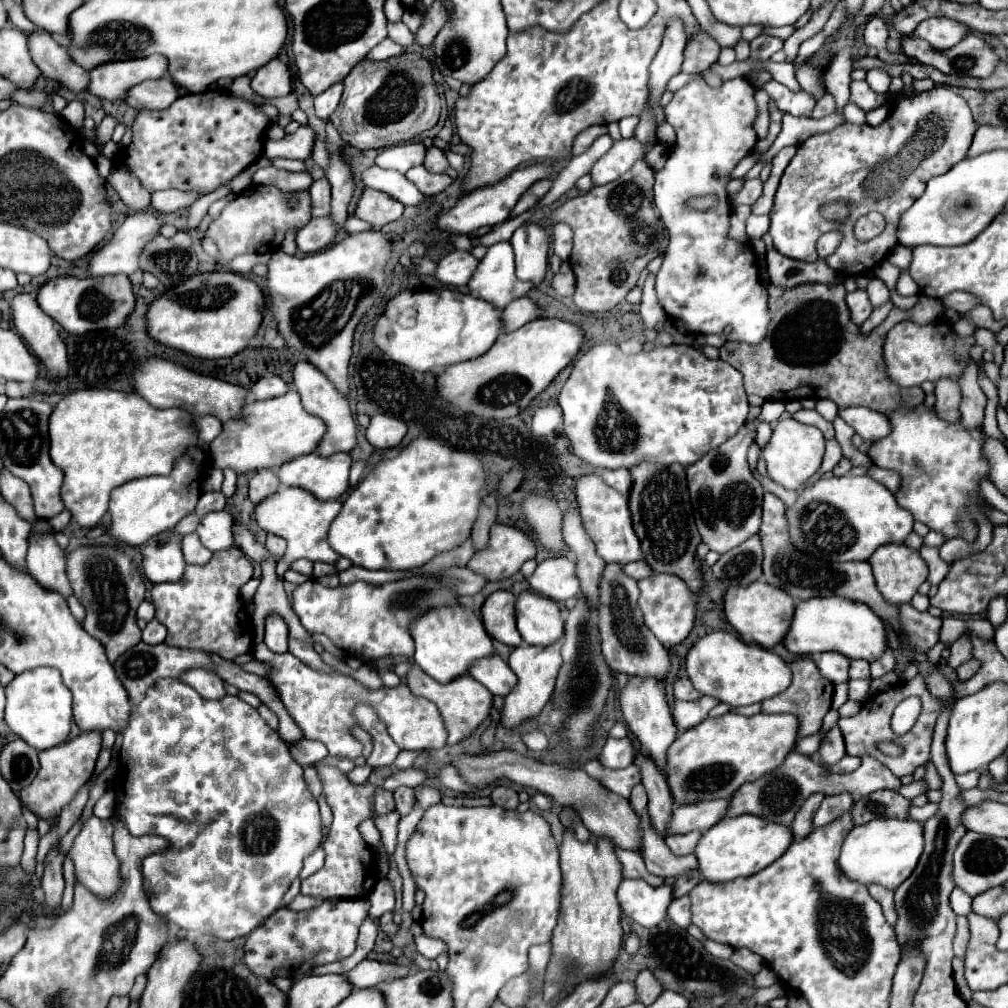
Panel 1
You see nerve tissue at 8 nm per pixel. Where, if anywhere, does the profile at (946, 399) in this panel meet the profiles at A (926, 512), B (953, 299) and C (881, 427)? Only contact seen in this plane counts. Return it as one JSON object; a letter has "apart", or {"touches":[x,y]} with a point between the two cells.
{"A":{"touches":[942,418]},"B":"apart","C":"apart"}

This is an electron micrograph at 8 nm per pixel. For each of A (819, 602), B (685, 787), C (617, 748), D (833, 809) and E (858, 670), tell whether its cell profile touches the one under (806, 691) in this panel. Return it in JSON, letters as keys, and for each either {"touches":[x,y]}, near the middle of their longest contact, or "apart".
{"A":{"touches":[804,656]},"B":{"touches":[788,713]},"C":"apart","D":"apart","E":"apart"}

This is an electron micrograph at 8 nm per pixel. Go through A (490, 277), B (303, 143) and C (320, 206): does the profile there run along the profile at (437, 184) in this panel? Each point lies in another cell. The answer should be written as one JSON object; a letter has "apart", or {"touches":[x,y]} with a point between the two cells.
{"A":"apart","B":"apart","C":"apart"}

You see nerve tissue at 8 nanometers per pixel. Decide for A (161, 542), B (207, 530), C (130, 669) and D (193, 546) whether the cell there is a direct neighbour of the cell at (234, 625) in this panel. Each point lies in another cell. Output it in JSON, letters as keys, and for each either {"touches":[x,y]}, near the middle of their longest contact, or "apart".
{"A":{"touches":[173,581]},"B":{"touches":[225,550]},"C":{"touches":[186,648]},"D":{"touches":[204,564]}}

